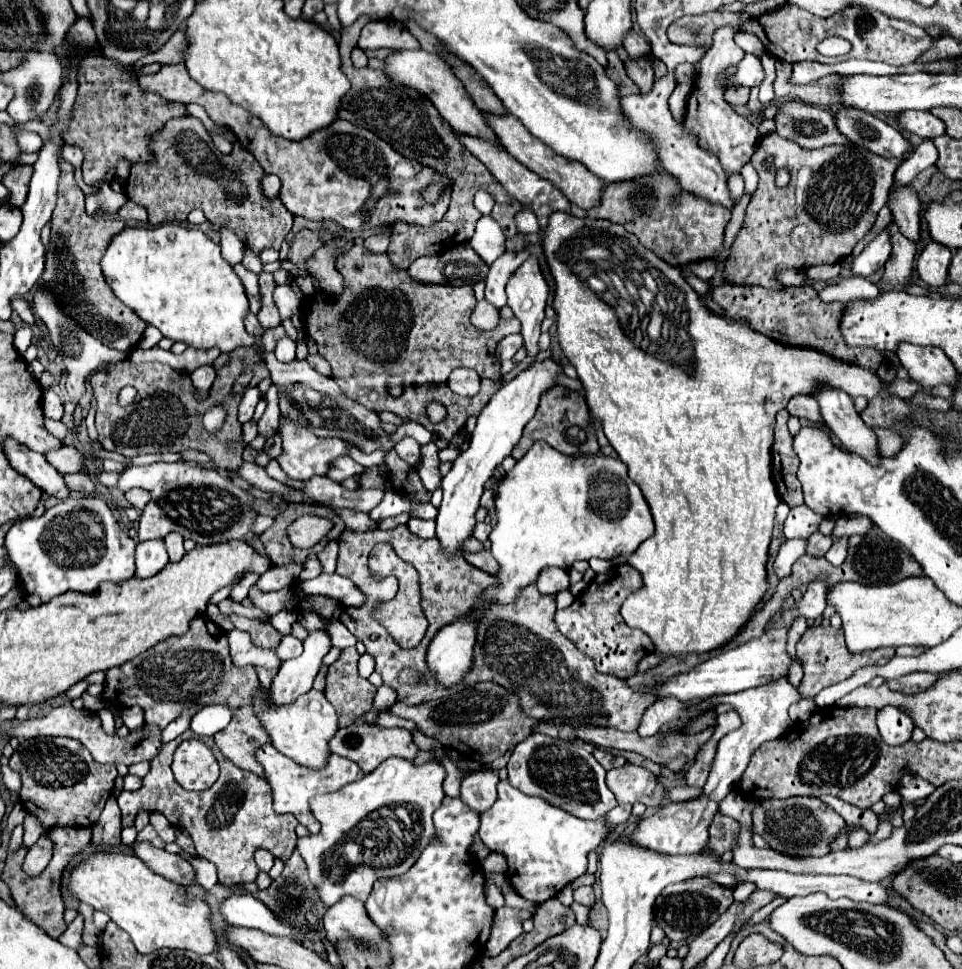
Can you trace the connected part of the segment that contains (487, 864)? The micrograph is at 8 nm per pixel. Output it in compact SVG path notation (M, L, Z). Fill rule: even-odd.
M489 853L483 861L481 861L481 869L485 873L505 873L507 871L507 861L503 855L499 853Z

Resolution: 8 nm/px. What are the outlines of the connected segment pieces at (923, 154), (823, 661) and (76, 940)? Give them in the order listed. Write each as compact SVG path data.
M923 141L895 171L895 181L893 181L893 187L899 189L899 187L909 187L913 183L913 179L925 171L927 167L935 165L937 161L937 149L933 145L933 141Z
M815 627L815 629L807 629L807 633L799 639L797 643L797 657L801 659L801 665L803 665L803 679L797 687L801 699L809 699L809 697L815 697L819 691L823 691L825 687L829 685L835 685L835 683L841 683L845 681L847 677L851 677L857 669L861 667L871 667L875 665L881 657L887 657L891 659L895 655L893 649L875 649L875 651L865 651L865 653L851 653L845 645L845 637L843 637L843 631L839 629L833 629L833 627Z
M79 913L71 925L67 925L67 931L59 937L59 941L65 945L65 947L71 947L75 951L79 951L85 943L81 939L81 933L83 933L83 915Z

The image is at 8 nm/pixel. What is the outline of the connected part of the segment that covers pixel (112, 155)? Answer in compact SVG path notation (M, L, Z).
M179 29L157 53L151 53L147 57L143 57L139 63L133 63L129 67L121 67L121 65L103 65L103 57L99 57L99 51L91 53L91 57L83 57L81 65L79 65L79 93L77 93L77 101L75 101L75 109L73 109L73 123L71 129L67 129L65 133L65 143L81 147L83 155L85 155L85 163L83 163L83 179L87 185L97 185L99 181L105 179L107 173L115 175L115 161L119 157L127 157L131 163L139 163L139 161L151 161L151 153L147 149L147 141L149 141L149 133L153 133L155 129L161 129L165 125L167 119L171 117L183 117L187 115L185 105L175 103L171 105L169 101L165 101L163 97L155 97L151 93L143 93L137 83L135 77L129 75L127 69L131 67L141 67L147 63L179 63L179 55L185 55L189 49L187 45L187 33L185 29Z

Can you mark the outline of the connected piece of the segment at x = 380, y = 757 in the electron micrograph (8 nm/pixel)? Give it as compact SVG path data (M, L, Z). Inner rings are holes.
M363 723L363 725L349 725L345 729L339 729L335 737L329 741L329 751L355 761L363 773L369 773L389 757L401 757L411 761L419 749L411 741L411 733L407 729L381 729L377 725Z

